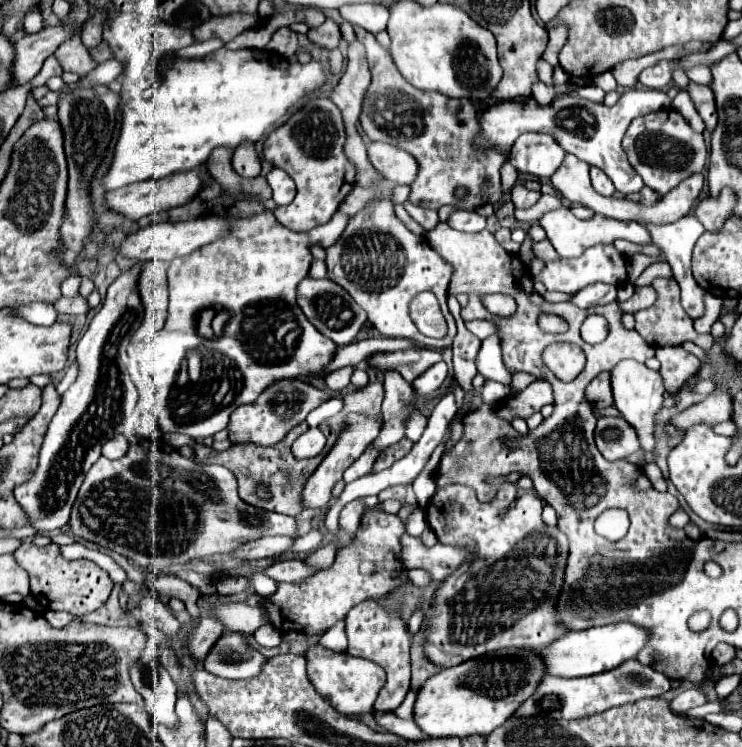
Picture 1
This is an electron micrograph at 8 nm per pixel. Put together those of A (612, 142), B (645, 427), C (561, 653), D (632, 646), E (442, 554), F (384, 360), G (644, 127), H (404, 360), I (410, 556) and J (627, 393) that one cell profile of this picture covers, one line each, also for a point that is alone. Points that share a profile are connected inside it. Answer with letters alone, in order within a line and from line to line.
A
B J
C D
E I
F H
G

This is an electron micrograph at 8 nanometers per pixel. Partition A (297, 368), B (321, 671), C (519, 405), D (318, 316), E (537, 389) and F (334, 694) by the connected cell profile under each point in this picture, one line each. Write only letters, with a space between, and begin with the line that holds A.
A
B F
C E
D

